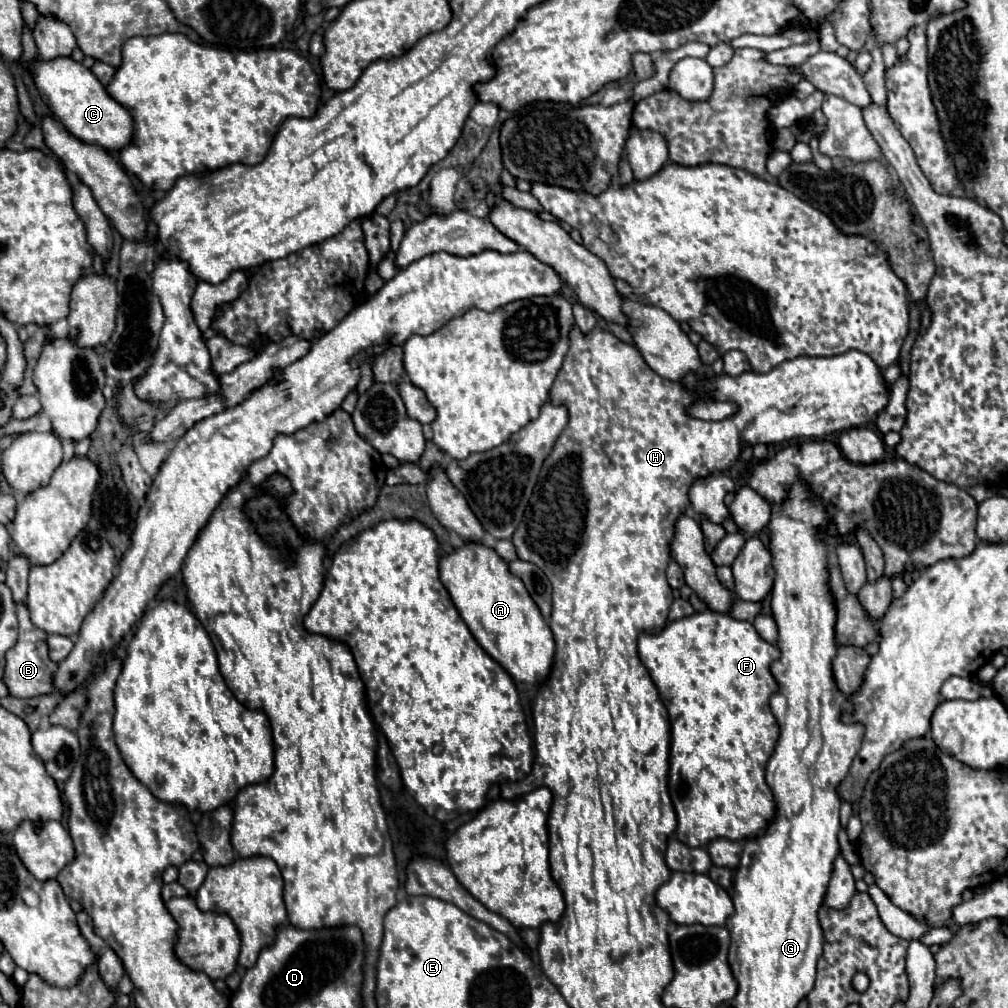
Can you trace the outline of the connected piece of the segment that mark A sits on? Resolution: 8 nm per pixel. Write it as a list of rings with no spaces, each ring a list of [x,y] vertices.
[[[465,542],[465,546],[441,558],[441,582],[449,590],[455,608],[469,626],[481,648],[499,662],[515,680],[539,684],[547,678],[555,642],[551,628],[517,576],[511,576],[509,564],[489,546]]]

